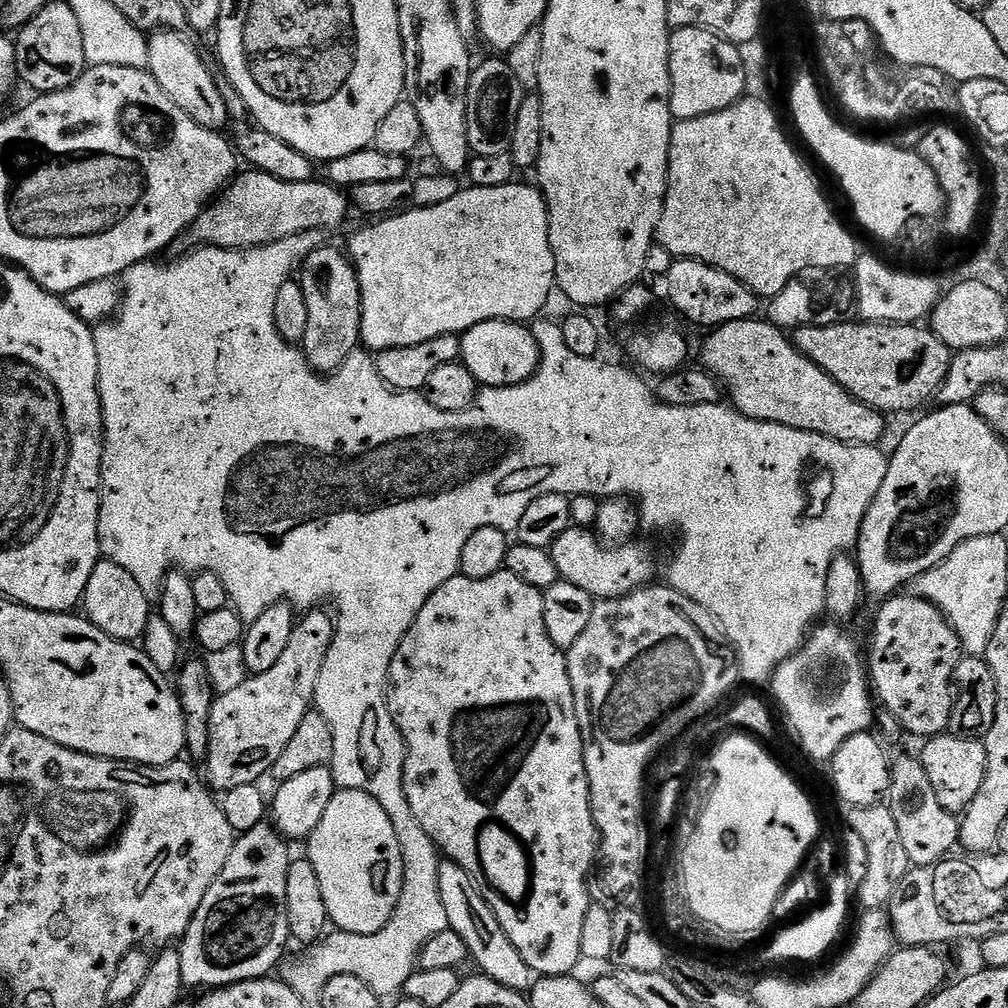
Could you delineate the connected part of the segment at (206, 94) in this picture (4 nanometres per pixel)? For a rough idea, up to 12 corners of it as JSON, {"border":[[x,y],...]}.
{"border":[[183,32],[148,36],[147,71],[198,126],[230,124],[217,77]]}

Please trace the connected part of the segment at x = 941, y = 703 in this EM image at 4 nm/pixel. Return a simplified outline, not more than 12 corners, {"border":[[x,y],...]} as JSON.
{"border":[[893,594],[872,624],[875,699],[909,732],[948,731],[962,658],[929,600]]}

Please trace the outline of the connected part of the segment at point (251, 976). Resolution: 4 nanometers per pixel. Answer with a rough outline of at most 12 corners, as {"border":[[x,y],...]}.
{"border":[[237,835],[178,944],[189,989],[262,980],[290,944],[289,841]]}

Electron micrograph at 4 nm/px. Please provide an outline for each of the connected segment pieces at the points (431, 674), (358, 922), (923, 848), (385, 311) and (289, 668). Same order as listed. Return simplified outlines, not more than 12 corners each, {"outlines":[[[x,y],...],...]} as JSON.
{"outlines":[[[509,570],[388,671],[418,826],[537,977],[598,856],[568,657]],[[341,787],[306,841],[328,919],[378,934],[402,846],[370,794]],[[895,757],[891,795],[904,800],[909,865],[939,864],[960,821],[938,802],[919,759]],[[539,187],[468,188],[349,238],[378,353],[532,322]],[[335,619],[213,699],[206,784],[263,781],[311,711]]]}

